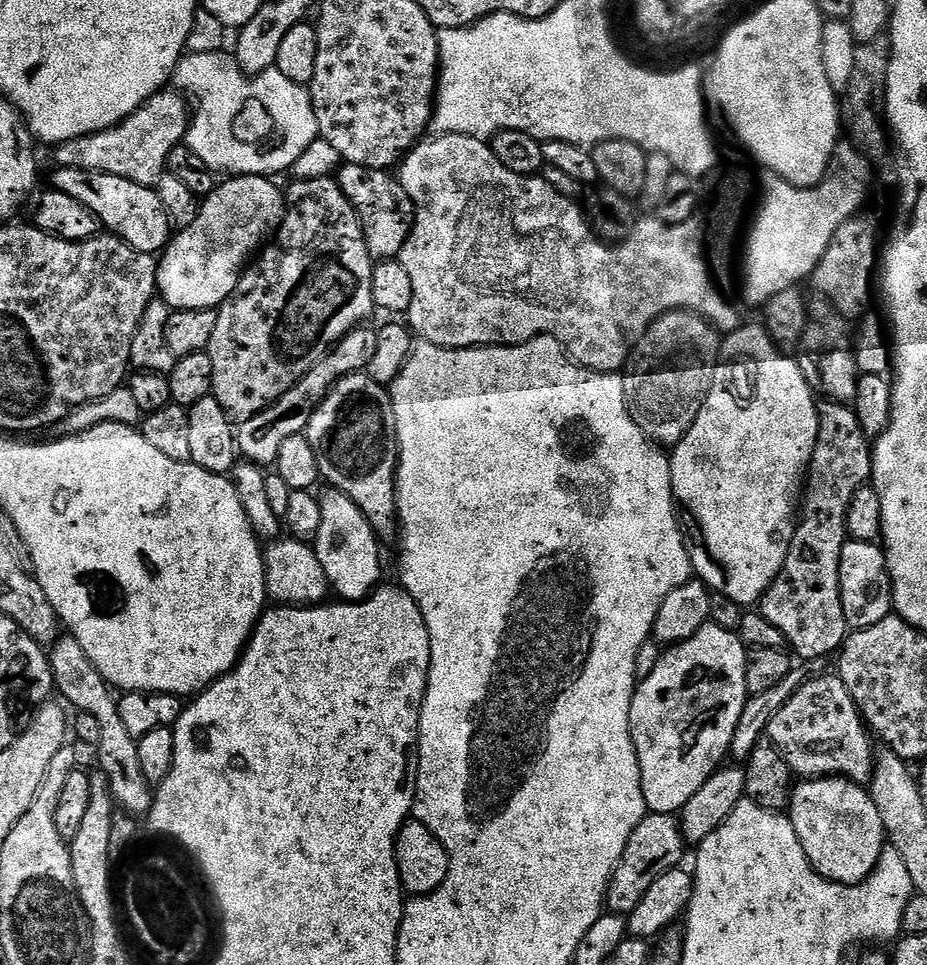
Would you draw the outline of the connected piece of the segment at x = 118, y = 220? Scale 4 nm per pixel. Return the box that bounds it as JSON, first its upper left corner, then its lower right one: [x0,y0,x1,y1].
[51,166,174,254]

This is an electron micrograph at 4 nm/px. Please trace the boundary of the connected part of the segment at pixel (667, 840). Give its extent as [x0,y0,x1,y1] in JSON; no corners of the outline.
[606,812,686,914]

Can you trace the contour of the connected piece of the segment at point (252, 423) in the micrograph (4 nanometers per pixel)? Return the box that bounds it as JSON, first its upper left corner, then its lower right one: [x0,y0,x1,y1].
[238,327,378,466]

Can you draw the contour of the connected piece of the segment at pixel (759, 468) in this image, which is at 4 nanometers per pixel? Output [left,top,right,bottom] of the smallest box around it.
[670,326,820,606]

